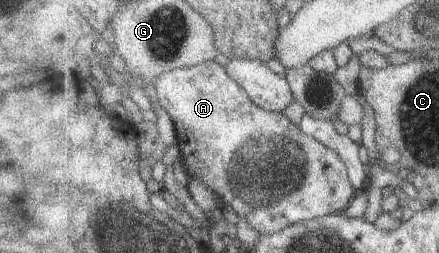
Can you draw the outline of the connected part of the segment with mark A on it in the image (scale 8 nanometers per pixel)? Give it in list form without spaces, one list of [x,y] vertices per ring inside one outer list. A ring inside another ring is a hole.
[[[217,62],[176,68],[171,76],[159,76],[154,95],[173,120],[176,131],[176,141],[163,156],[165,168],[172,168],[178,160],[191,179],[201,180],[221,196],[223,205],[246,219],[247,224],[259,233],[278,233],[298,222],[343,213],[353,200],[357,189],[351,186],[342,157],[317,138],[304,133],[283,111],[271,112],[255,104],[246,90]]]

